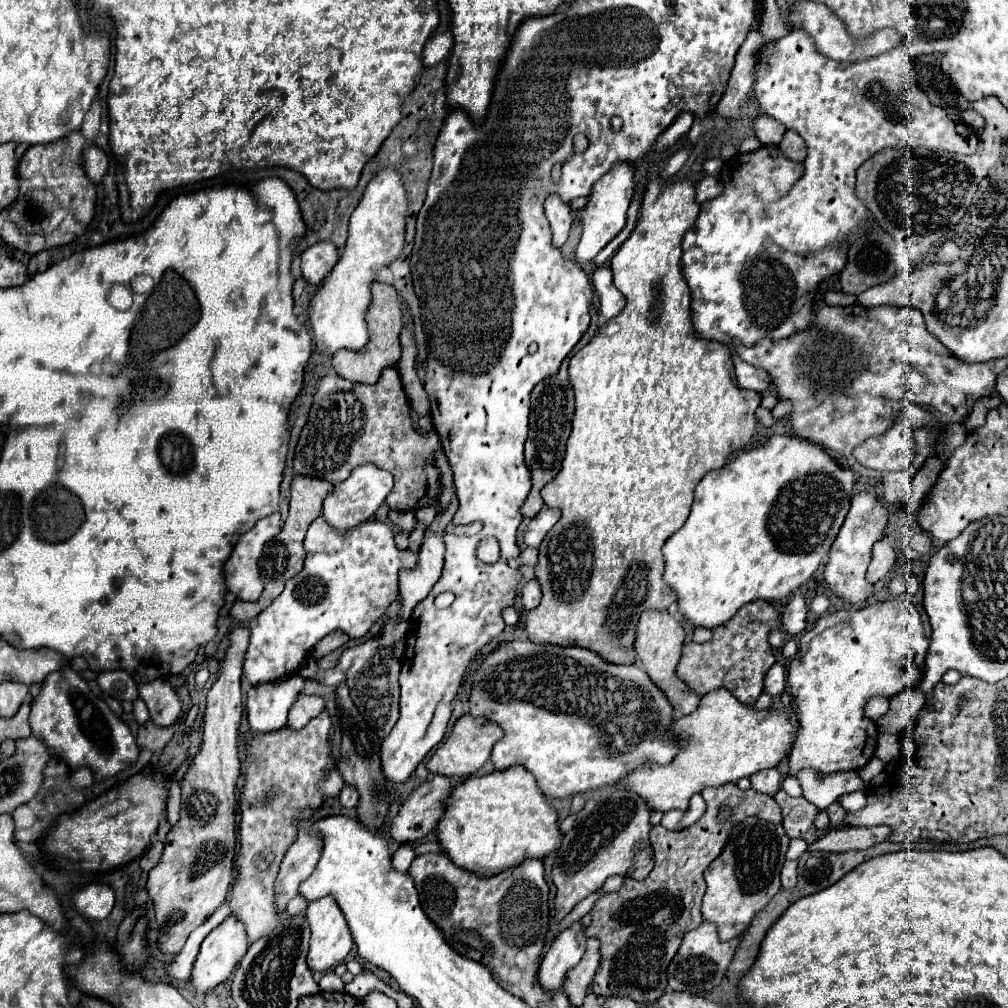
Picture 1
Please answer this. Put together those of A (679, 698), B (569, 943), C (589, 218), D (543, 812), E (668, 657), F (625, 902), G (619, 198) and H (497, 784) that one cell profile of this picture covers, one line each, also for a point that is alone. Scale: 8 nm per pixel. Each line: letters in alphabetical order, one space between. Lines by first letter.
A E
B
C G
D H
F

